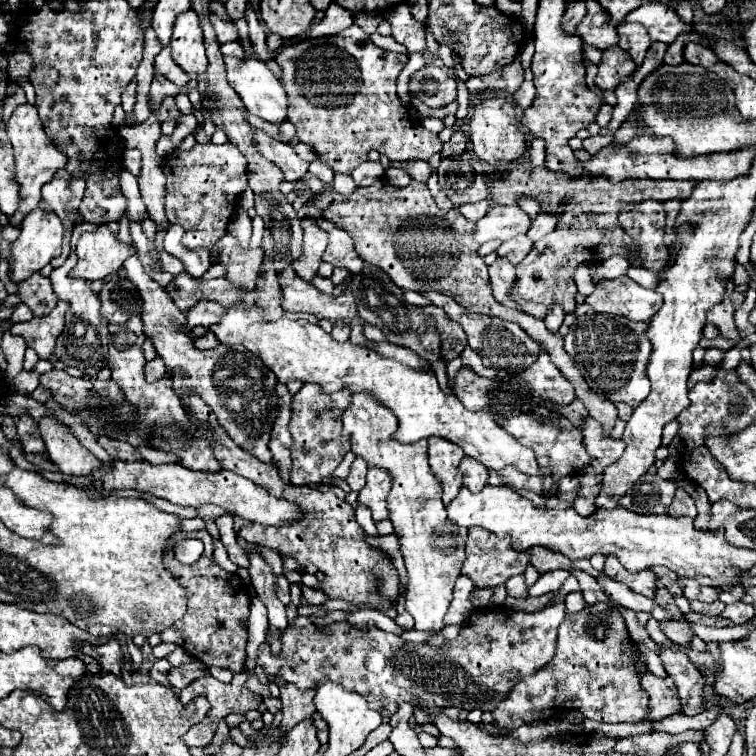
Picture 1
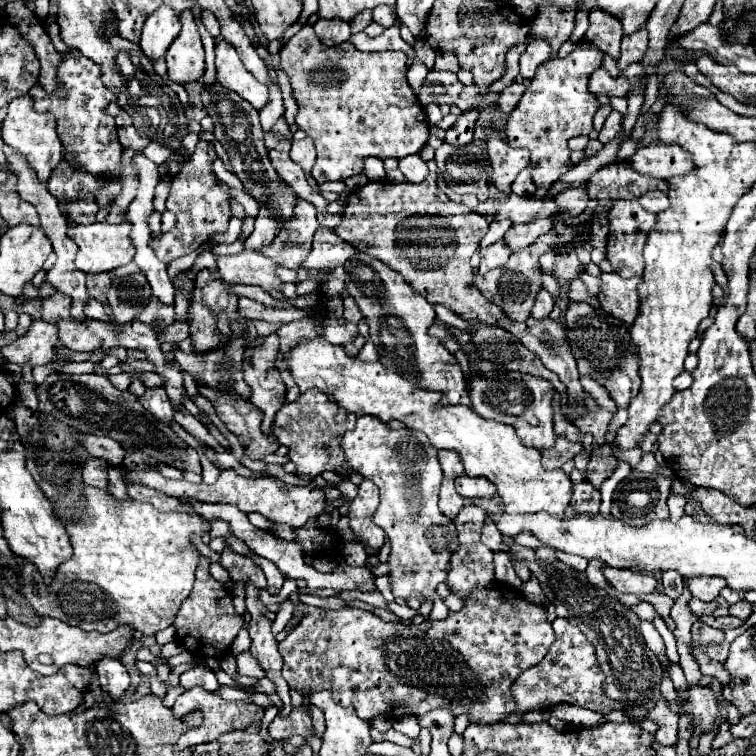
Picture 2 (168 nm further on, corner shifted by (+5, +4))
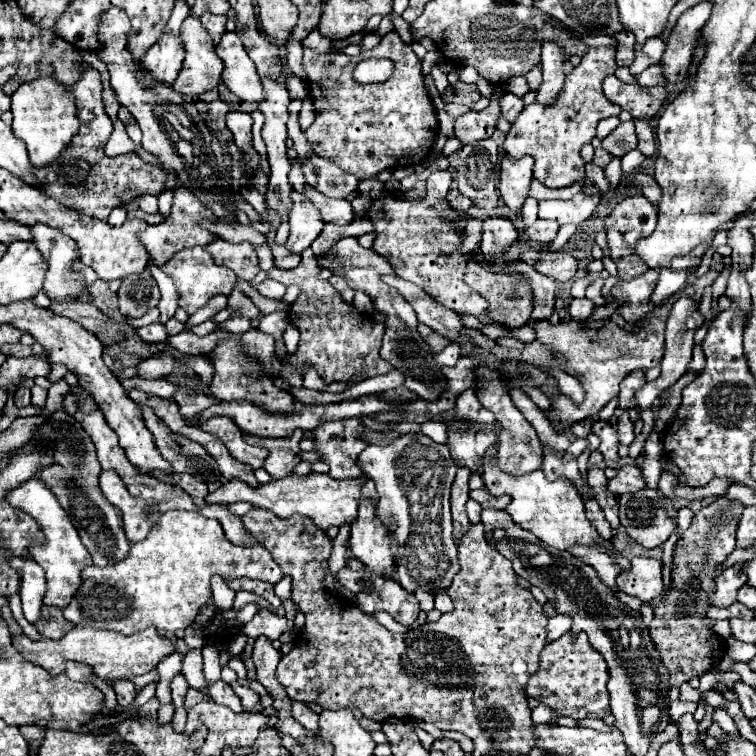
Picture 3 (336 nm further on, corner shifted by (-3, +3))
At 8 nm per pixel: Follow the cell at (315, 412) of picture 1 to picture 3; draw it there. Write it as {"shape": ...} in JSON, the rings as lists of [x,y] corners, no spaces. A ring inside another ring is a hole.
{"shape":[[[356,418],[326,422],[316,432],[312,432],[322,460],[330,466],[328,474],[332,478],[346,480],[362,476],[360,468],[356,466],[356,458],[368,446],[364,440],[360,440],[362,432],[364,424]]]}

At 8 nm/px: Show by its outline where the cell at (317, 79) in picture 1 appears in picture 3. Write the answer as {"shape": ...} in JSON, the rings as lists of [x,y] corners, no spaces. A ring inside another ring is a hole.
{"shape":[[[395,30],[382,37],[376,48],[360,52],[358,56],[346,56],[342,52],[316,54],[304,50],[304,70],[316,108],[316,122],[304,134],[314,154],[332,160],[356,178],[372,178],[382,170],[426,160],[438,132],[436,108],[424,86],[420,58],[410,44],[400,40]],[[368,56],[388,56],[394,60],[394,74],[382,84],[354,82],[354,66]]]}

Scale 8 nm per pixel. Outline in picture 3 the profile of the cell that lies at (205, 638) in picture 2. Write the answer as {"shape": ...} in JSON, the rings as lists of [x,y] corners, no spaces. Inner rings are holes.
{"shape":[[[260,610],[252,618],[252,622],[242,626],[242,630],[250,638],[266,636],[268,640],[278,640],[286,630],[292,630],[292,622],[288,622],[288,618],[278,616],[278,614],[270,612],[270,610]]]}

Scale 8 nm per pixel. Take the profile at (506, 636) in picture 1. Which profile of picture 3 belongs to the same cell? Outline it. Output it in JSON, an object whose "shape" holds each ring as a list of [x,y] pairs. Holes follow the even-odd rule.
{"shape":[[[252,508],[250,512],[246,512],[242,516],[244,528],[254,536],[254,540],[264,546],[272,558],[280,564],[282,572],[292,580],[292,600],[296,600],[298,608],[304,612],[305,624],[302,628],[302,640],[294,646],[294,650],[288,656],[282,656],[280,664],[278,664],[278,682],[284,686],[284,690],[288,692],[288,696],[296,702],[314,702],[320,704],[326,710],[342,710],[342,708],[358,708],[366,718],[382,722],[386,718],[408,718],[408,720],[424,720],[424,722],[432,722],[436,728],[440,730],[458,730],[462,734],[466,734],[474,746],[478,754],[488,754],[490,750],[502,750],[502,752],[510,752],[510,754],[530,754],[530,750],[536,746],[536,734],[534,734],[534,722],[530,718],[530,708],[528,708],[528,698],[526,698],[526,682],[528,678],[538,670],[538,662],[540,662],[540,652],[546,646],[546,624],[548,618],[542,614],[542,606],[534,600],[532,592],[528,588],[521,588],[517,582],[517,575],[512,568],[510,560],[506,560],[498,550],[494,550],[492,546],[488,546],[486,538],[484,538],[484,528],[482,524],[470,526],[468,532],[462,536],[460,544],[458,544],[458,560],[460,560],[460,572],[454,576],[450,588],[446,590],[448,596],[454,602],[454,610],[448,614],[442,614],[438,622],[426,622],[420,628],[408,630],[406,634],[394,634],[390,630],[386,630],[374,616],[364,614],[356,604],[348,604],[348,600],[344,600],[342,596],[334,596],[323,585],[326,578],[326,570],[328,570],[328,558],[332,554],[332,540],[326,536],[324,530],[316,528],[312,520],[308,520],[306,516],[292,516],[292,518],[278,518],[274,512],[262,510],[262,508]]]}

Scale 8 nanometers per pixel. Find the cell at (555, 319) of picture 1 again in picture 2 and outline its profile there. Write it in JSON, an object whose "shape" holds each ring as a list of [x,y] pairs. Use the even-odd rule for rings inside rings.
{"shape":[[[542,289],[540,293],[538,293],[538,297],[536,297],[536,303],[534,303],[534,307],[532,307],[532,317],[534,319],[546,319],[548,315],[550,315],[550,311],[554,309],[554,297],[546,291],[546,289]]]}

